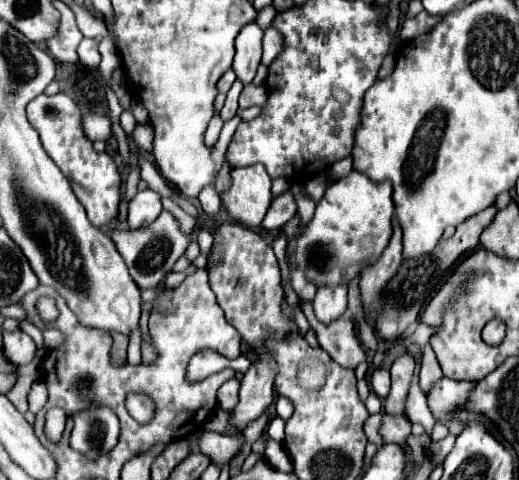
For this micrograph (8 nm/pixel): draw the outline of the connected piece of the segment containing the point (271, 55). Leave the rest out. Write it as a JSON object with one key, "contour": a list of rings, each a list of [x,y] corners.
{"contour":[[[270,27],[270,31],[264,31],[264,55],[262,55],[262,65],[270,65],[284,49],[284,37],[280,35],[280,31],[276,31],[274,27]]]}

